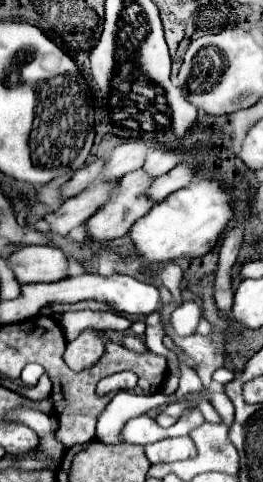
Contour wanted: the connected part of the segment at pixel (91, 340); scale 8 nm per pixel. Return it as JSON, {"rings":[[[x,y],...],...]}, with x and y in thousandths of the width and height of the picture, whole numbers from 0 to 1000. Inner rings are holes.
{"rings":[[[331,683],[316,687],[285,707],[255,712],[255,728],[247,728],[247,753],[278,766],[278,770],[316,770],[346,757],[361,757],[376,749],[376,741],[392,737],[399,716],[376,703],[369,687]]]}

